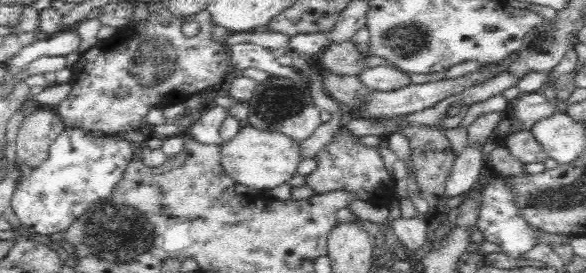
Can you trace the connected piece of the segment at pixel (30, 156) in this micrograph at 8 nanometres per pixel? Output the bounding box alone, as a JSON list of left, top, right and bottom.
[17,107,65,171]

